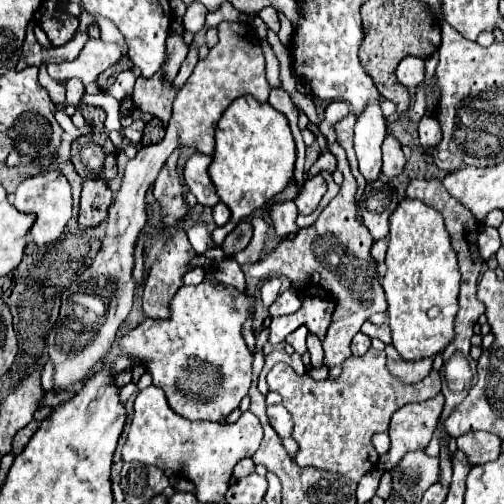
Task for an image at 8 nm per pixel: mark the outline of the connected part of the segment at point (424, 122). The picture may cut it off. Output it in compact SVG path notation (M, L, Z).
M425 115L419 121L419 141L425 149L429 149L441 141L441 129L439 129L439 121L435 117Z

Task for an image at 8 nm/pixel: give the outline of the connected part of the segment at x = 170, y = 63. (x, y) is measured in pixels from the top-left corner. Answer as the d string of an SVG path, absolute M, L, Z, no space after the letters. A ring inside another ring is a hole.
M169 31L169 35L167 35L167 63L161 69L163 73L167 73L169 79L175 77L175 73L179 71L183 59L187 57L187 51L189 49L187 49L187 43L183 41L183 37Z

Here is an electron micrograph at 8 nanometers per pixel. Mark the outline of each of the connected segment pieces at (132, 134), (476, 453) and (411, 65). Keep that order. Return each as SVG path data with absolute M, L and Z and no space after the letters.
M141 119L139 121L133 121L129 127L123 129L125 139L131 141L131 143L139 143L141 141L141 135L143 135L143 127L145 127L145 123Z
M475 431L457 437L457 449L467 455L471 465L481 465L487 461L495 461L501 453L501 439L493 433Z
M405 57L397 67L397 79L405 87L417 87L425 79L425 65L419 57Z

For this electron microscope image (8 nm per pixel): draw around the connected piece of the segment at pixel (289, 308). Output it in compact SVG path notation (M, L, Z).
M287 289L285 293L281 293L277 297L277 301L269 307L269 315L271 317L281 317L281 315L291 315L301 307L301 299L299 299L299 291L301 289Z

